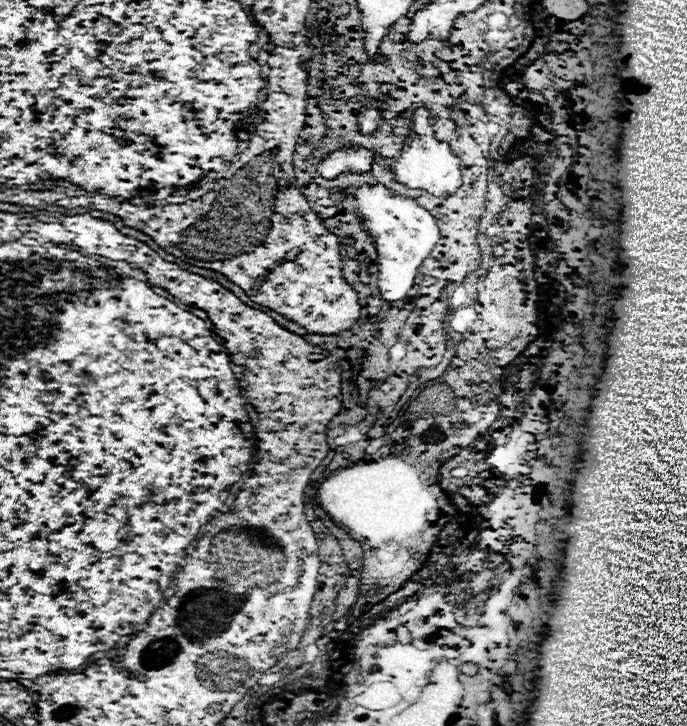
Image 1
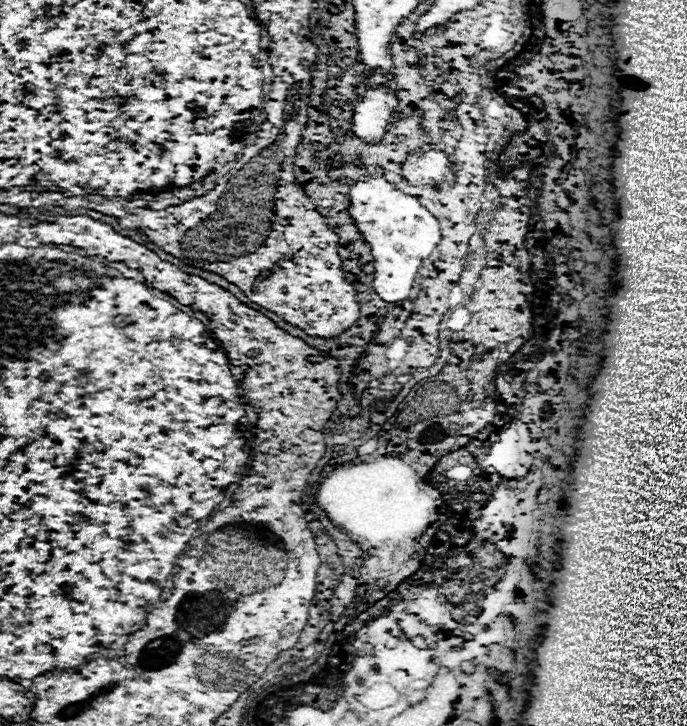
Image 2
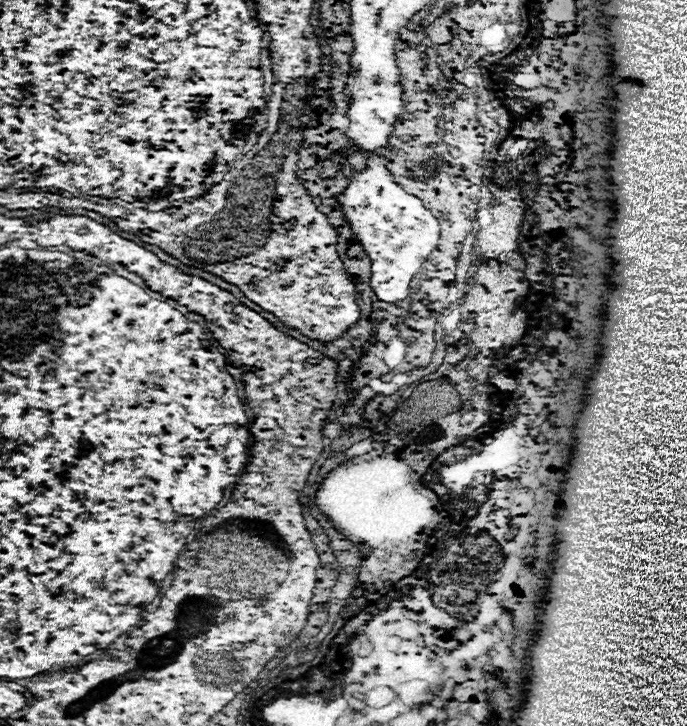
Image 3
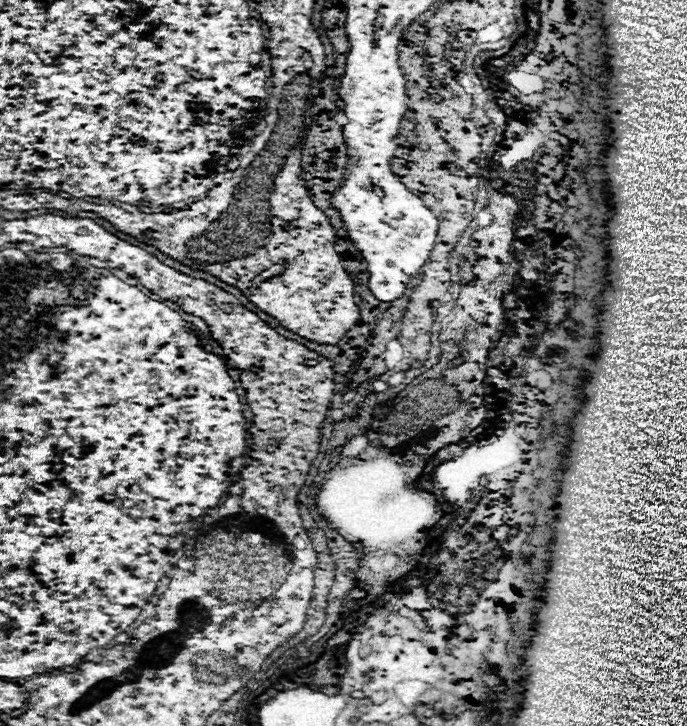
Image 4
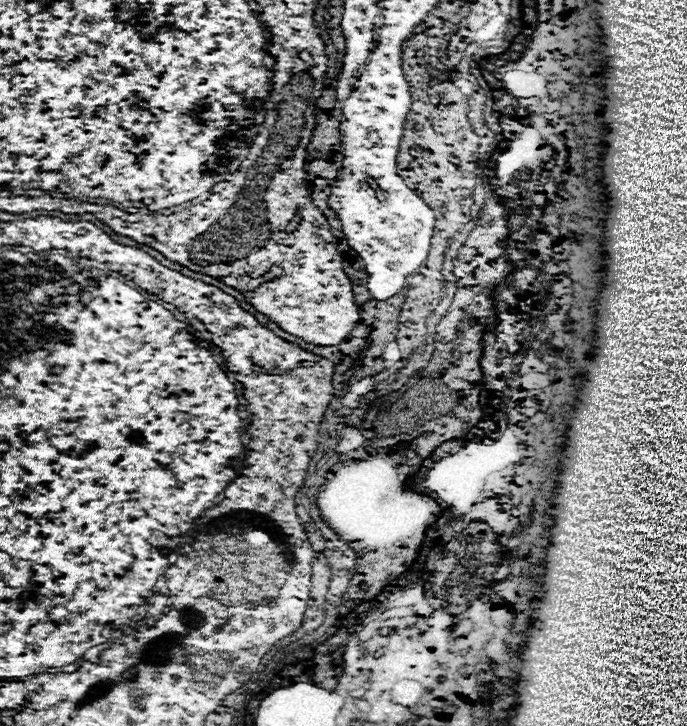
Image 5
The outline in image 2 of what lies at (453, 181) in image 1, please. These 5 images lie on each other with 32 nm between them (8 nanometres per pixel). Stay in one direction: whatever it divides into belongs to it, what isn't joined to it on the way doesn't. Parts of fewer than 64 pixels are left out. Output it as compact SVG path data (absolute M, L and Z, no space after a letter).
M430 150L420 158L410 158L402 168L402 176L412 184L432 184L440 182L442 178L448 178L452 182L454 174L450 172L450 168L452 162L444 156L444 152Z

